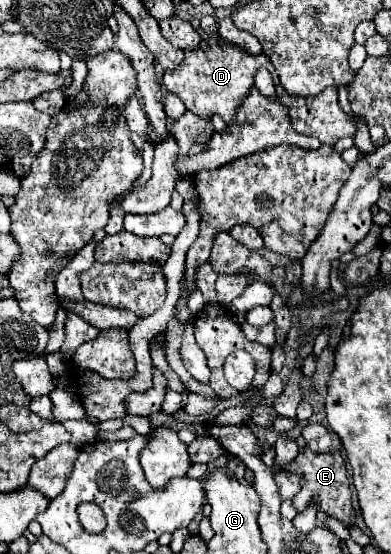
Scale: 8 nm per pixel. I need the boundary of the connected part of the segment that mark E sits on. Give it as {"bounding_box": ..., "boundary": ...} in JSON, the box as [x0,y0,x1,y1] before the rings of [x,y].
{"bounding_box":[280,447,354,521],"boundary":[[[308,447],[300,449],[294,463],[288,463],[280,471],[296,473],[302,477],[302,489],[292,497],[292,505],[298,513],[302,513],[312,501],[318,499],[318,511],[326,513],[328,517],[336,517],[338,521],[350,521],[354,517],[352,501],[350,501],[350,481],[346,477],[346,465],[340,453],[316,453]]]}

